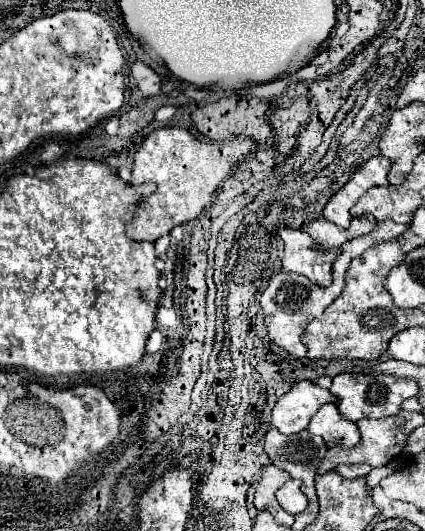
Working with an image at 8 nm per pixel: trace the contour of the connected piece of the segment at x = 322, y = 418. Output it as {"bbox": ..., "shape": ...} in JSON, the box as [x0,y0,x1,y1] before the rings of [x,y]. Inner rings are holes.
{"bbox":[309,403,359,447],"shape":[[[327,403],[323,405],[311,419],[309,423],[309,433],[319,435],[325,439],[327,447],[343,445],[343,447],[353,447],[359,441],[359,429],[353,421],[345,419],[339,411],[337,405]]]}

